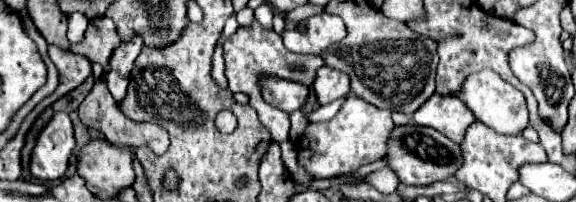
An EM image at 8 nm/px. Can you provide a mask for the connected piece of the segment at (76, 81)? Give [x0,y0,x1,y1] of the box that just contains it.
[48,45,92,101]

